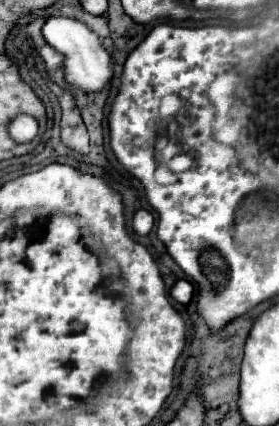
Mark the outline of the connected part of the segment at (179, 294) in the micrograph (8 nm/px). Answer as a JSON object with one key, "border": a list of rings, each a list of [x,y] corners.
{"border":[[[179,280],[175,282],[175,286],[171,288],[171,298],[177,300],[179,304],[189,304],[189,300],[193,298],[193,286],[187,280]]]}

